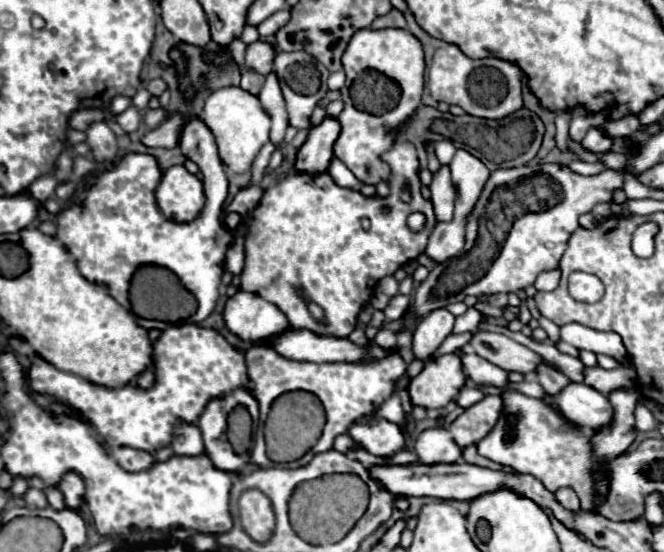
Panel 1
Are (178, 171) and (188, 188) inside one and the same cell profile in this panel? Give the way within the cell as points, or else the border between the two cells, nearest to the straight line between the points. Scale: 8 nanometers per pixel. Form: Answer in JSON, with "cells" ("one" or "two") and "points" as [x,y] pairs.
{"cells":"one","points":[[177,184]]}

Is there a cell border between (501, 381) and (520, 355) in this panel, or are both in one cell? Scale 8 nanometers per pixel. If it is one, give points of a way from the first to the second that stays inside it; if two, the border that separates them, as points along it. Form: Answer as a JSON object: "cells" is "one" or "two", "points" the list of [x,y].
{"cells":"two","points":[[471,351],[477,353],[481,358],[485,358],[491,364],[506,370],[508,373]]}

